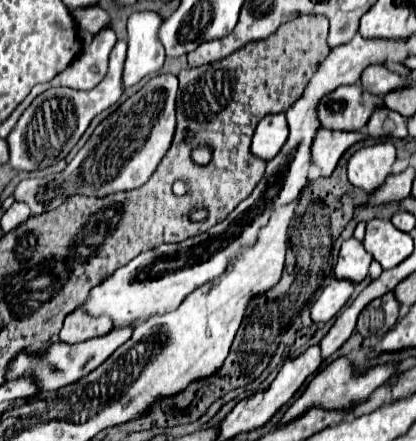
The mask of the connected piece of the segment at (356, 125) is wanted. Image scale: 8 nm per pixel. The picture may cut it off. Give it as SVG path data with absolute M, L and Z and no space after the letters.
M348 84L326 94L316 106L316 116L330 130L360 130L374 108L383 105L378 96L362 90L358 84Z

